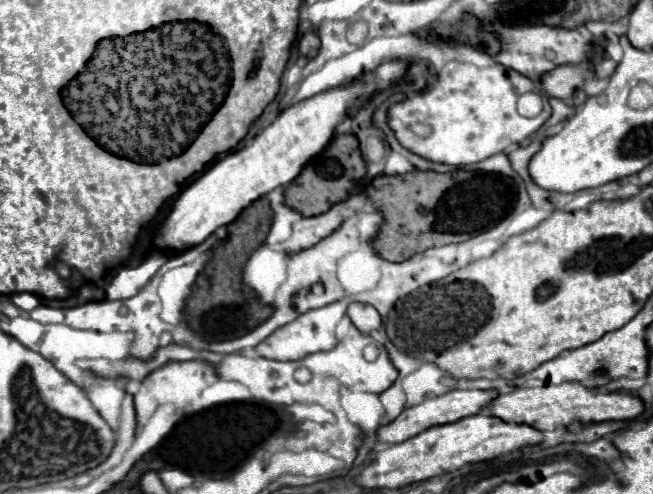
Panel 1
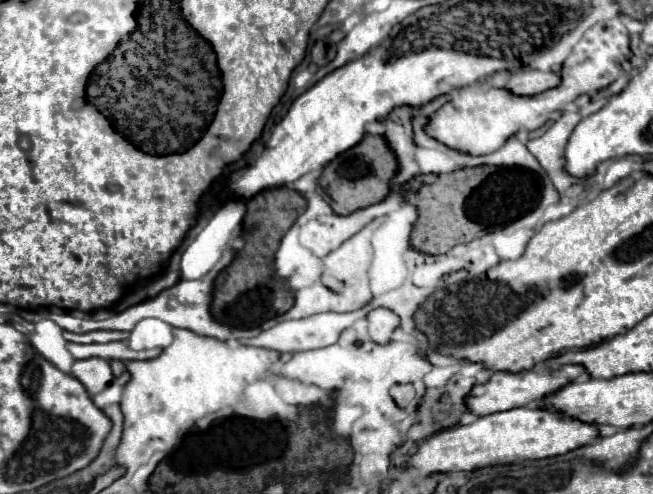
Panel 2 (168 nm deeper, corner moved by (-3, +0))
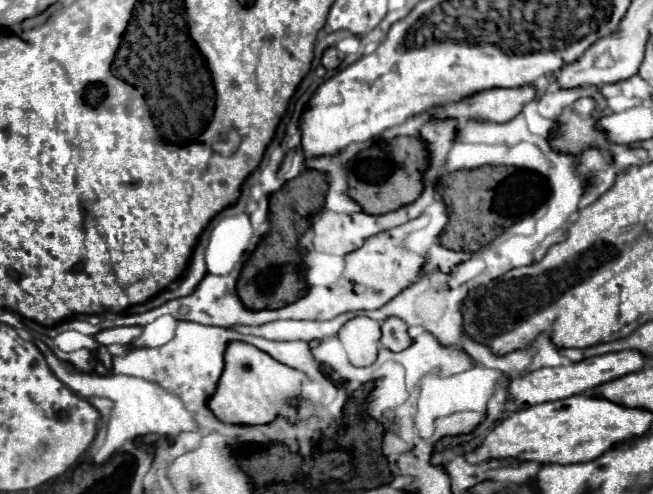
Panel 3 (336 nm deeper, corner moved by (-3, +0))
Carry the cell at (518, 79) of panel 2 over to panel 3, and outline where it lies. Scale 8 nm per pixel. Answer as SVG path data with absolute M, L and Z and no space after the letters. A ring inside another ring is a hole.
M535 86L519 88L491 88L467 96L459 102L447 104L439 110L429 110L433 118L475 118L475 120L493 120L507 122L517 116L525 104L535 100Z

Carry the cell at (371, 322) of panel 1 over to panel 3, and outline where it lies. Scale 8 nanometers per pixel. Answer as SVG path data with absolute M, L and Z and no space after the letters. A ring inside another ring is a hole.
M387 318L381 324L381 344L393 352L401 352L411 344L411 338L407 334L407 324L401 318Z

